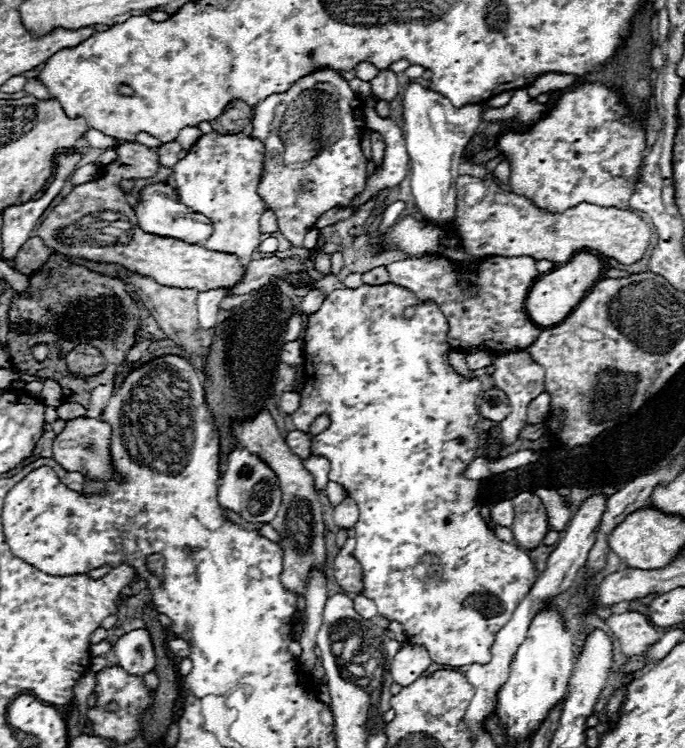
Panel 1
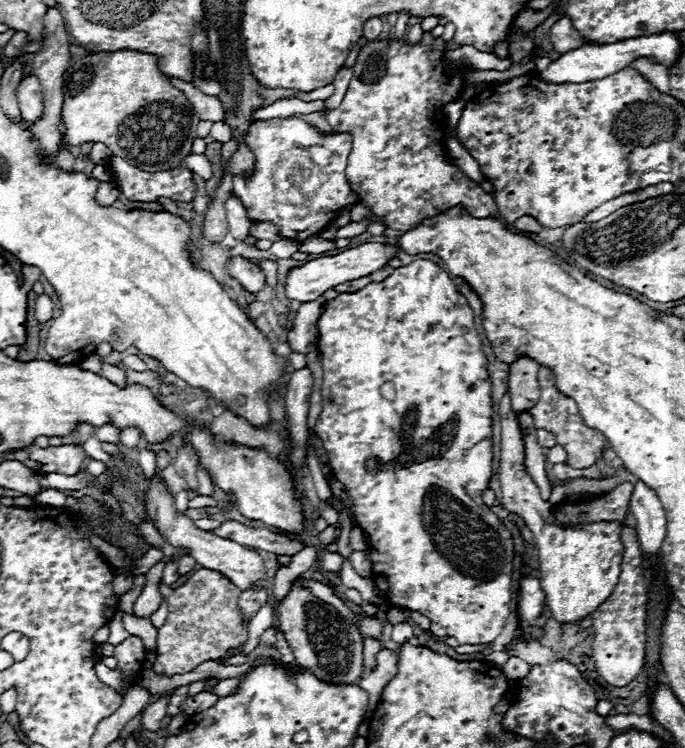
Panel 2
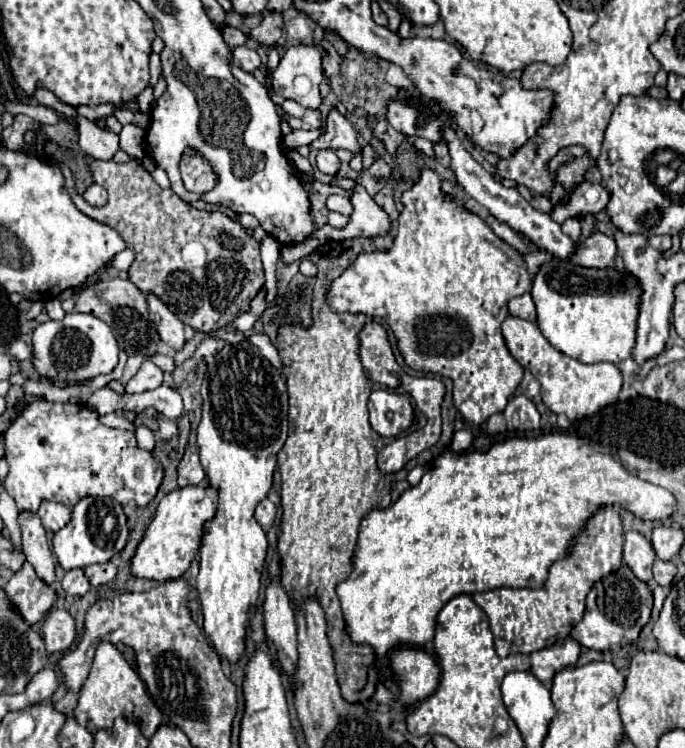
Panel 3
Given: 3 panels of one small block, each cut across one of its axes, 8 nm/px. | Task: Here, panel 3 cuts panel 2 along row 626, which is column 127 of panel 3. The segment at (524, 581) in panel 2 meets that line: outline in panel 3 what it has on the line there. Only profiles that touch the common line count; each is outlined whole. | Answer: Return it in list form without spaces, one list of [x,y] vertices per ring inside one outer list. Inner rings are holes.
[[[86,496],[86,498],[82,498],[74,506],[72,520],[54,534],[52,550],[54,550],[54,554],[58,558],[58,564],[64,570],[86,568],[90,564],[108,562],[120,548],[124,548],[126,534],[128,534],[126,516],[124,516],[120,504],[116,504],[112,498],[92,498],[92,496]],[[108,514],[114,516],[114,526],[112,526],[112,522],[106,524]]]

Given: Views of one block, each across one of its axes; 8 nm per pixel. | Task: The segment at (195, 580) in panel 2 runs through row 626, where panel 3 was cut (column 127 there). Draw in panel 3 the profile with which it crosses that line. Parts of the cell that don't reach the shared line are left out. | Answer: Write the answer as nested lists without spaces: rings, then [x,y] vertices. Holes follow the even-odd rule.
[[[92,160],[90,164],[94,182],[108,190],[108,202],[102,208],[94,208],[84,198],[80,198],[72,186],[70,174],[66,176],[66,188],[74,200],[74,204],[90,218],[114,228],[126,242],[130,250],[134,250],[136,258],[128,268],[128,278],[144,292],[158,296],[170,312],[174,312],[184,324],[192,326],[198,332],[214,332],[234,322],[240,312],[246,312],[250,300],[264,286],[264,268],[260,260],[260,242],[254,242],[254,236],[248,236],[240,222],[228,218],[224,212],[206,212],[198,210],[192,204],[180,200],[170,188],[160,188],[152,176],[142,168],[138,160],[128,160],[124,164],[116,164],[114,160]]]

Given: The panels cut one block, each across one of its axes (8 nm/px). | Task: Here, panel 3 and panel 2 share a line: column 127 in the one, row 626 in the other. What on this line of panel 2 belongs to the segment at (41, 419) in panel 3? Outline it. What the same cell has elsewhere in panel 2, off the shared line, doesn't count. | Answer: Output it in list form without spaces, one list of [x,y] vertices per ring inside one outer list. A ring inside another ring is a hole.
[[[416,260],[412,264],[406,264],[406,266],[400,266],[396,268],[388,278],[384,278],[382,282],[372,282],[368,286],[364,286],[362,290],[358,292],[344,292],[340,296],[336,296],[334,300],[328,300],[326,306],[324,306],[324,312],[322,316],[318,318],[316,322],[316,330],[318,330],[318,352],[322,354],[322,368],[324,368],[324,382],[322,382],[322,412],[318,416],[318,422],[316,422],[316,434],[318,438],[322,440],[322,446],[326,450],[326,456],[328,456],[328,466],[332,470],[332,476],[342,482],[342,486],[346,488],[350,500],[352,500],[352,506],[354,506],[354,516],[356,516],[356,524],[364,530],[364,534],[368,536],[368,560],[372,562],[372,580],[376,584],[376,588],[382,592],[382,596],[392,604],[392,606],[398,606],[398,608],[406,608],[406,610],[416,610],[424,616],[428,616],[430,620],[430,632],[438,638],[448,638],[448,636],[454,636],[458,640],[458,644],[488,644],[488,642],[494,642],[494,638],[498,638],[498,634],[502,632],[502,628],[506,626],[508,622],[508,616],[510,616],[510,608],[512,608],[512,572],[514,572],[514,540],[512,540],[512,534],[510,530],[506,530],[506,526],[502,524],[502,520],[482,502],[482,494],[484,490],[488,488],[490,480],[492,480],[492,462],[494,462],[494,456],[492,456],[492,382],[490,382],[490,374],[488,374],[488,360],[482,352],[482,342],[480,342],[480,336],[478,336],[478,330],[474,326],[474,316],[472,316],[472,310],[466,302],[466,298],[456,290],[454,282],[450,280],[450,276],[444,272],[444,268],[436,266],[434,262],[430,260]]]

